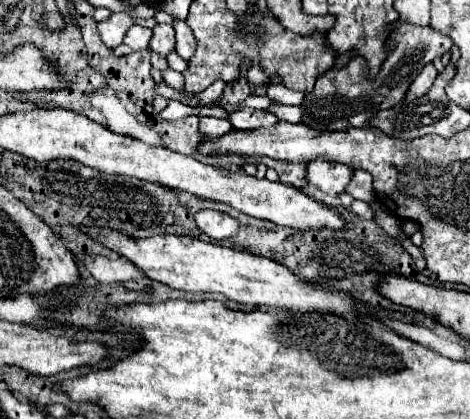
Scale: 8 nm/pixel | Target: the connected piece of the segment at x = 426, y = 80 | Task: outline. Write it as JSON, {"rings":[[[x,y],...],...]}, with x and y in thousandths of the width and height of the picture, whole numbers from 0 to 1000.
{"rings":[[[921,150],[904,155],[900,169],[887,179],[887,189],[874,198],[874,208],[870,208],[866,227],[862,227],[862,241],[866,246],[879,246],[883,236],[896,236],[917,212],[926,184],[930,184],[930,165],[921,160]]]}

